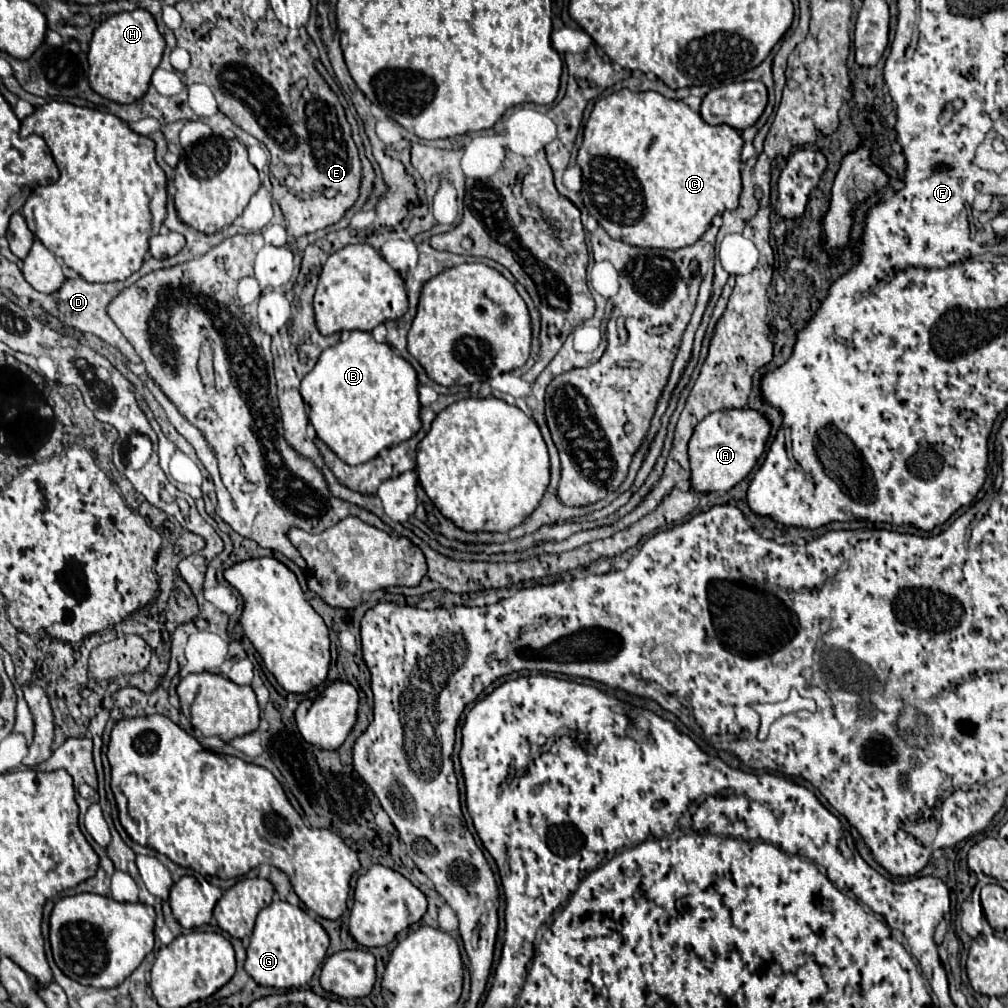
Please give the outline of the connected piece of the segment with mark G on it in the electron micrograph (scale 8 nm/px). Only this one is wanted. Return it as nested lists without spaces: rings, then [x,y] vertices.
[[[275,898],[265,910],[259,912],[251,944],[247,948],[245,970],[261,986],[271,988],[299,988],[305,986],[315,970],[323,964],[329,948],[329,936],[323,926],[313,920],[299,906],[291,906]]]

